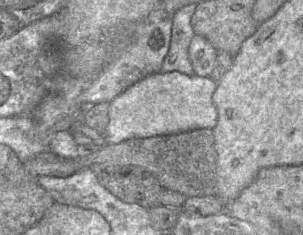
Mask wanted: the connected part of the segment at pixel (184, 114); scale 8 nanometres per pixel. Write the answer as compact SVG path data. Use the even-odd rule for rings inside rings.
M178 71L157 72L140 79L110 102L109 123L104 132L106 144L213 129L218 118L212 101L216 88L217 82L210 77L188 76Z

